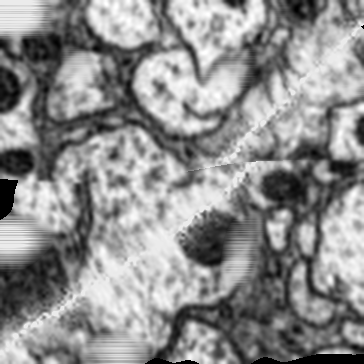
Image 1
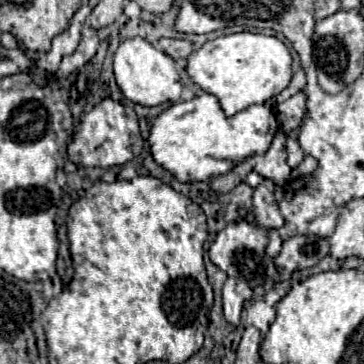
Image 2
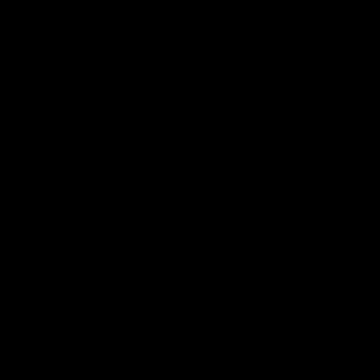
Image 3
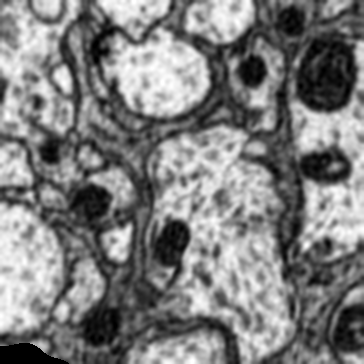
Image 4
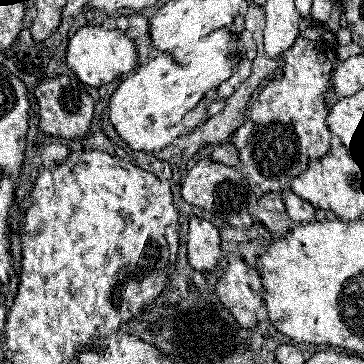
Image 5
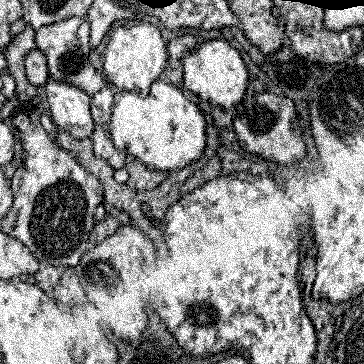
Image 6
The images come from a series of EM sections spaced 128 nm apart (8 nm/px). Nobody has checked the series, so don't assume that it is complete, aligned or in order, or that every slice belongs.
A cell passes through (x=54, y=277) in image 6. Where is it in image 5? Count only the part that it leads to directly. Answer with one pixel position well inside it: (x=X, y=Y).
(x=300, y=211)

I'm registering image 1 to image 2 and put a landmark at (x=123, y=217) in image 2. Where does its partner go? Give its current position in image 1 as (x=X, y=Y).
(x=105, y=171)

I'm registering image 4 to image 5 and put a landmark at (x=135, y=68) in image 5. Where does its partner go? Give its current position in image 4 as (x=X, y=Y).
(x=182, y=32)

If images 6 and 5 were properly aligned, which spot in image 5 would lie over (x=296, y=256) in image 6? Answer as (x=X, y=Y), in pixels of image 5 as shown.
(x=24, y=238)

